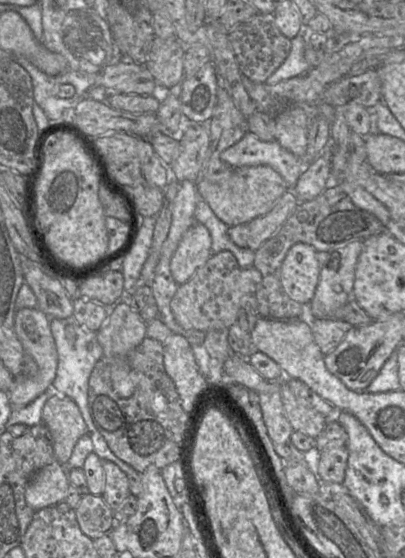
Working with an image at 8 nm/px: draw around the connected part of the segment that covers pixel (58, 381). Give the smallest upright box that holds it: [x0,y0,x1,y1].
[50,316,137,476]

